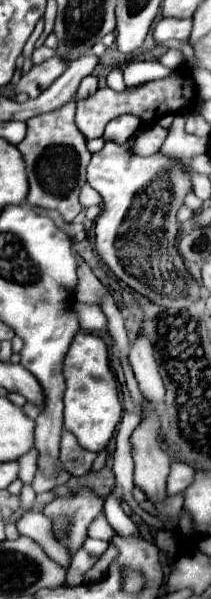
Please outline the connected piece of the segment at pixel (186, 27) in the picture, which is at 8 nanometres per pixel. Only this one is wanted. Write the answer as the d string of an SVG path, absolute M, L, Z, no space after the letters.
M192 17L188 19L162 19L154 29L156 43L164 43L168 39L186 41L192 33Z

